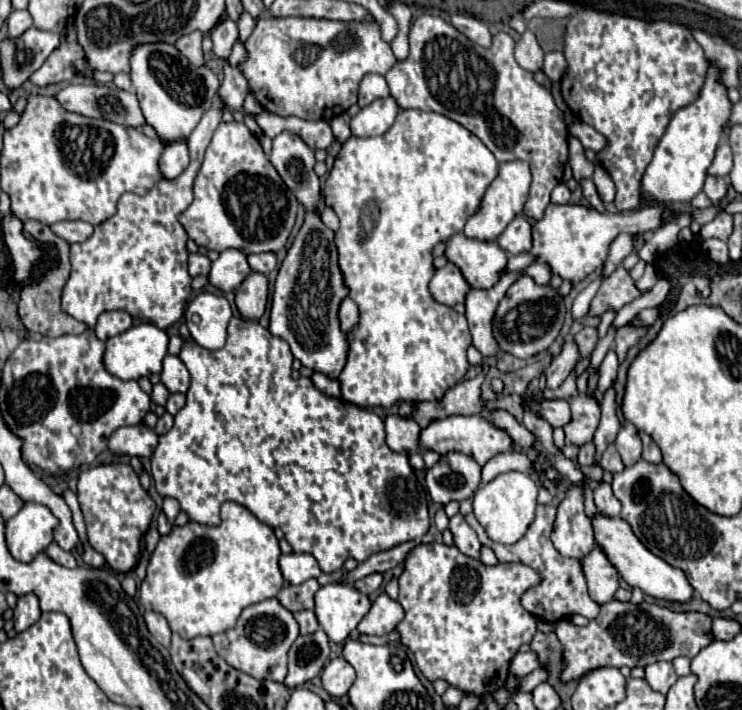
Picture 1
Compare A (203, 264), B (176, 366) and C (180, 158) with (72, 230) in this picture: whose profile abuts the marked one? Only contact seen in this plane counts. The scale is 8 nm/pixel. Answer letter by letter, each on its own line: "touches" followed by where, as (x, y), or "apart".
A: apart
B: apart
C: apart

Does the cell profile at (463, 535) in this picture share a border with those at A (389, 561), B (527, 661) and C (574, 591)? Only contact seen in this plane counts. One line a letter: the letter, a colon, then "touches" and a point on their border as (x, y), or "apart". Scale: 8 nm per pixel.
A: apart
B: apart
C: touches (473, 530)

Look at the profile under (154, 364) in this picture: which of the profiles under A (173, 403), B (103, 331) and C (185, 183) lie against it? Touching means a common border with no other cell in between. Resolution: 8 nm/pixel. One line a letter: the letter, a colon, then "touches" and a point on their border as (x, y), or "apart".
A: apart
B: touches (120, 333)
C: touches (153, 324)

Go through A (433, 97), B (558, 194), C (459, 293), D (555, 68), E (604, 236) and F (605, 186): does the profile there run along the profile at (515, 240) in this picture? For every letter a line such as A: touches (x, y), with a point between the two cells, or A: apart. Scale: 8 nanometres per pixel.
A: touches (527, 217)
B: apart
C: apart
D: apart
E: touches (531, 236)
F: apart

